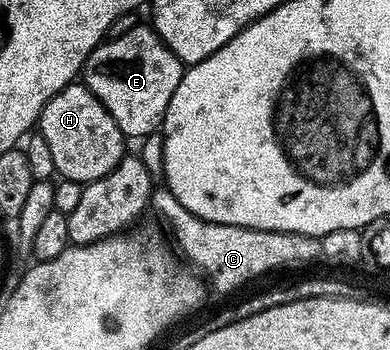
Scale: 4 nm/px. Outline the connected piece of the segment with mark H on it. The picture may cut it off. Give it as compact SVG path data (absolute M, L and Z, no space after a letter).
M82 82L65 85L45 105L39 116L37 132L45 138L45 142L49 142L56 173L64 180L72 180L81 185L105 178L105 174L114 170L125 155L123 132L117 122L113 122L109 110L101 106L98 98Z

